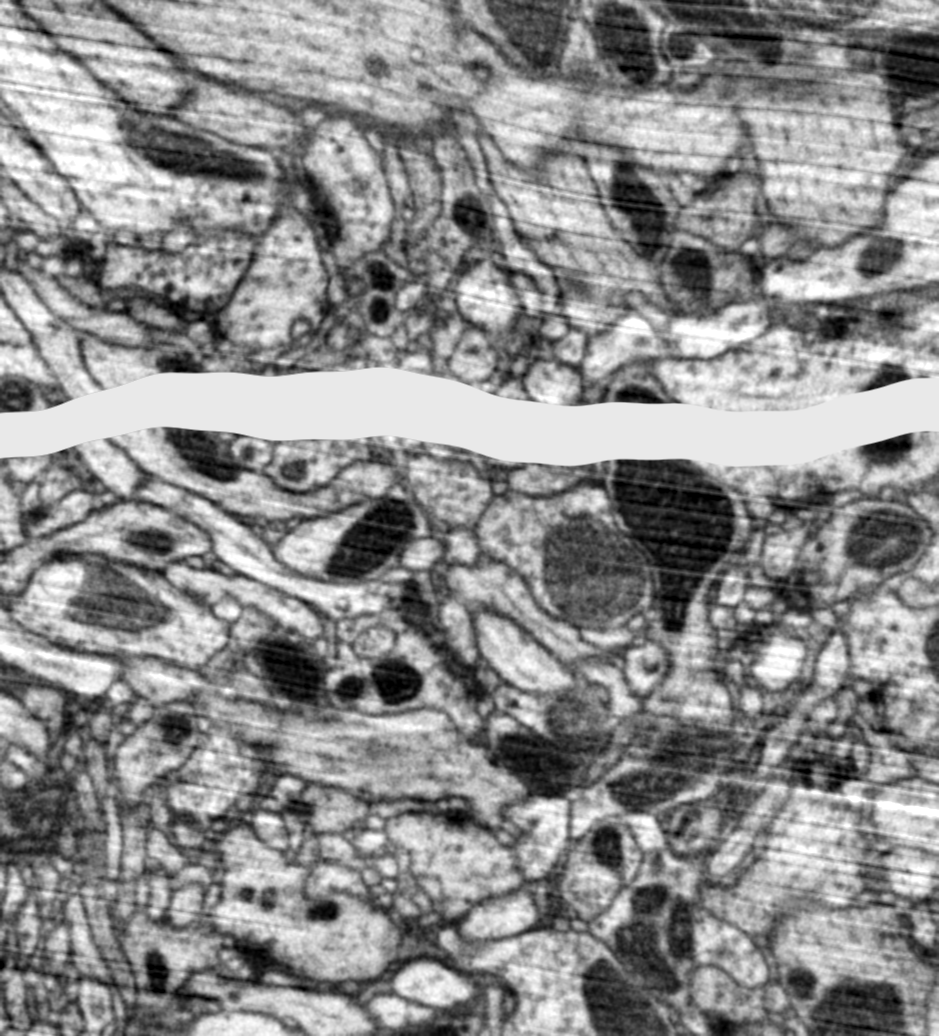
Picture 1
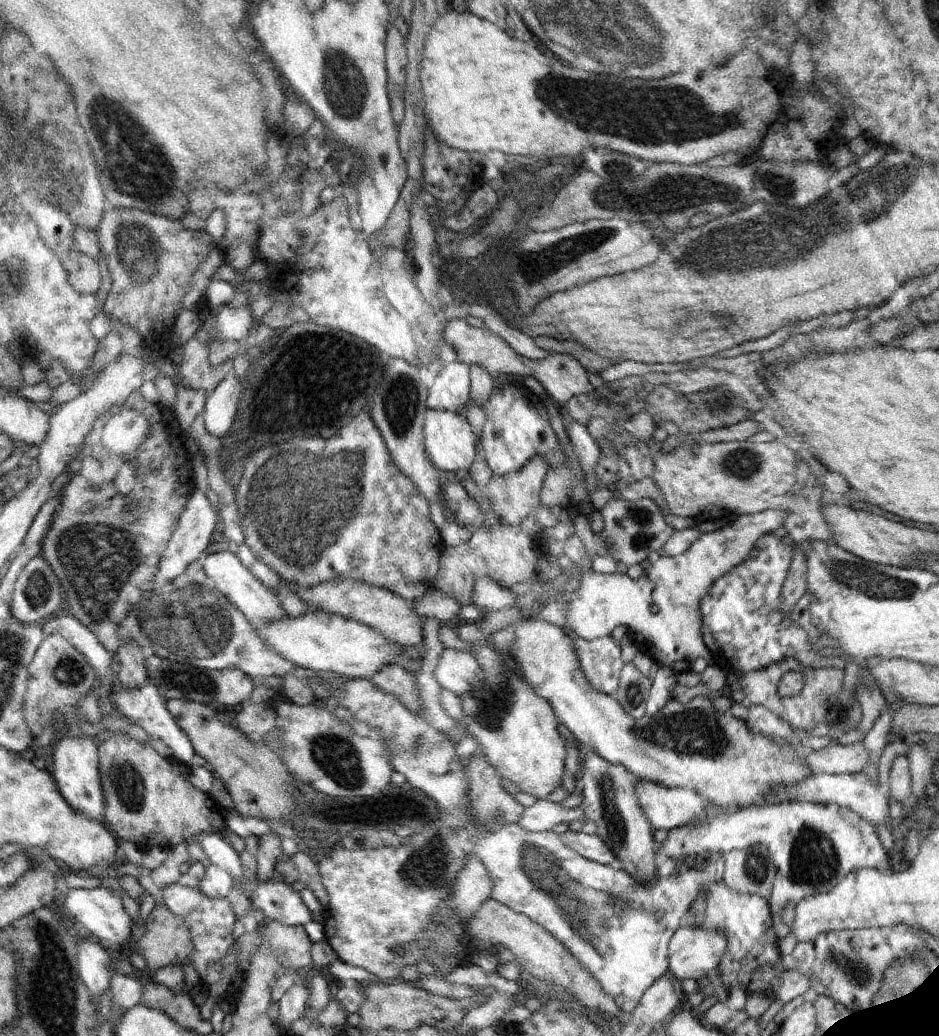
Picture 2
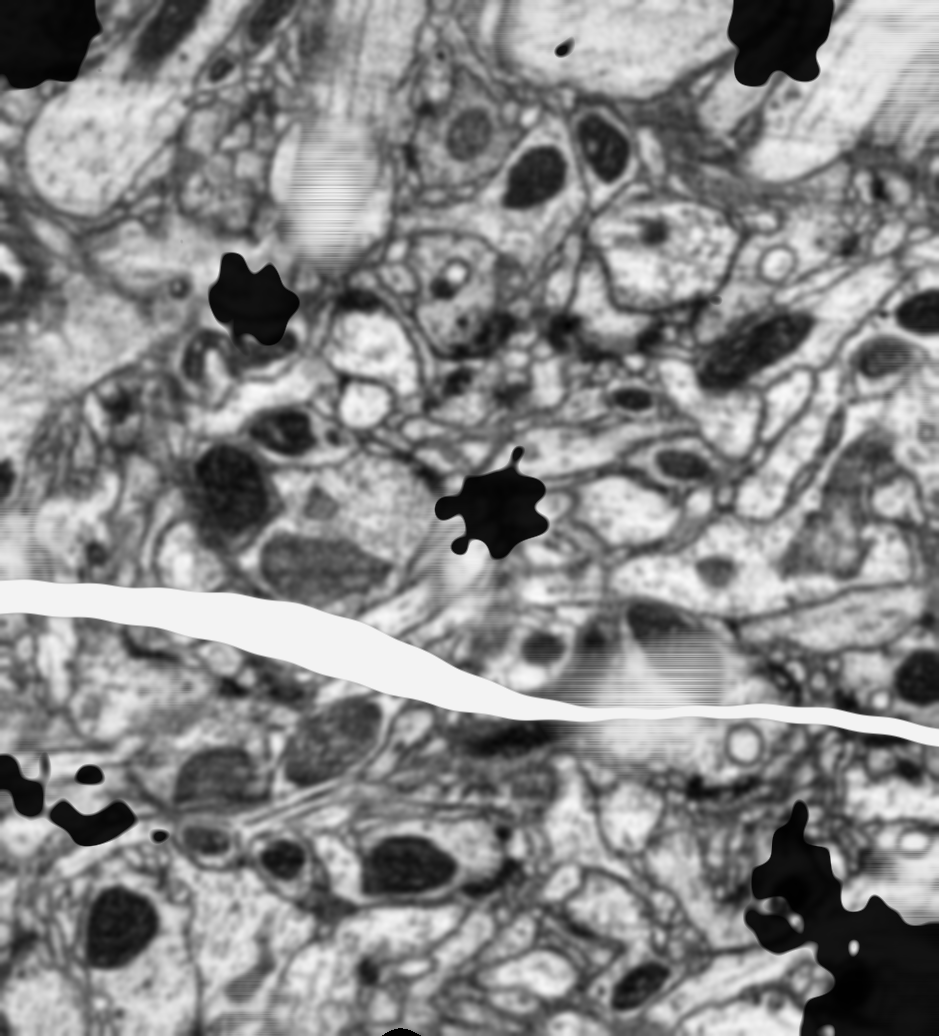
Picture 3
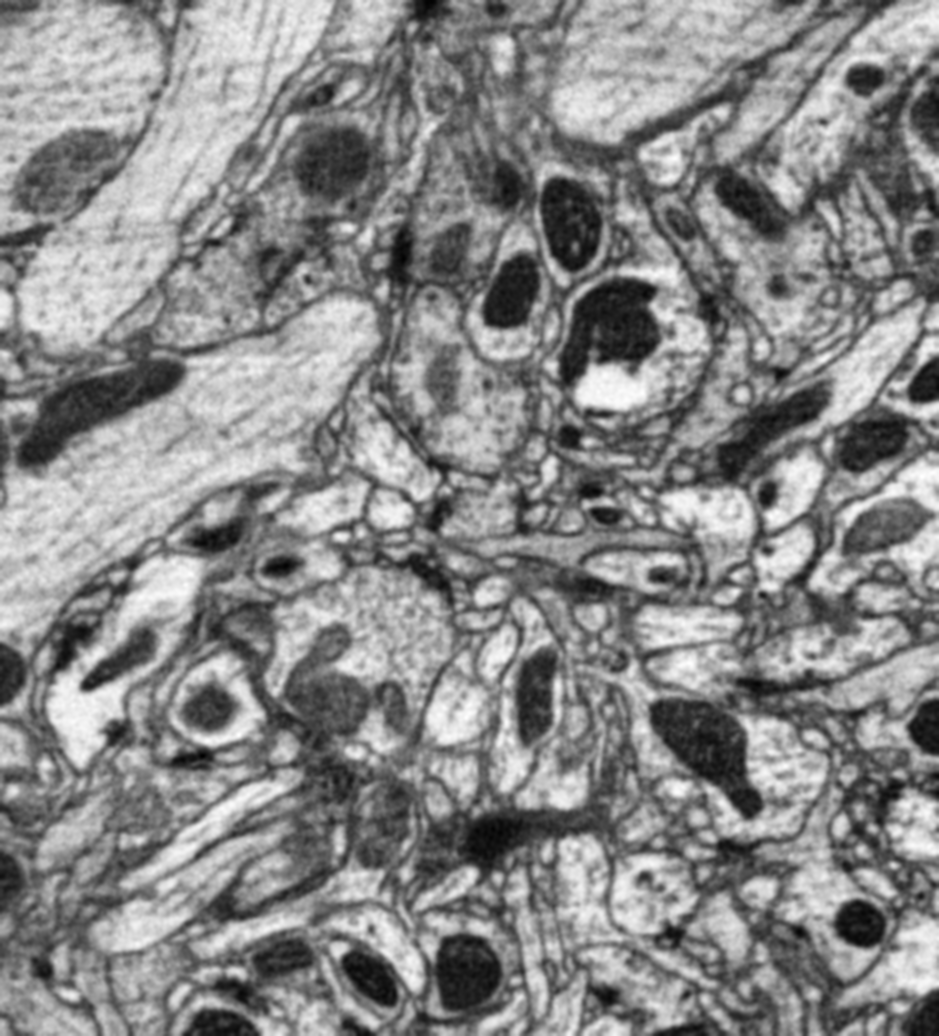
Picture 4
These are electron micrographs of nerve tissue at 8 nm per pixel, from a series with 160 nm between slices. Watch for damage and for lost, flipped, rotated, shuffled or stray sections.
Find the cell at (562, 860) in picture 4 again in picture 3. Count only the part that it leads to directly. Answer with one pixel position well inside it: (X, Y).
(571, 821)

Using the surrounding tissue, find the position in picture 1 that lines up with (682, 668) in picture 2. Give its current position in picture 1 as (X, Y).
(230, 341)

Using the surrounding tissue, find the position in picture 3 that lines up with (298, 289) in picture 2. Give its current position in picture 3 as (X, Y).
(146, 451)

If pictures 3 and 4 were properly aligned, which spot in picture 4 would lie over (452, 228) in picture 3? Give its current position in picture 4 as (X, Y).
(440, 354)

